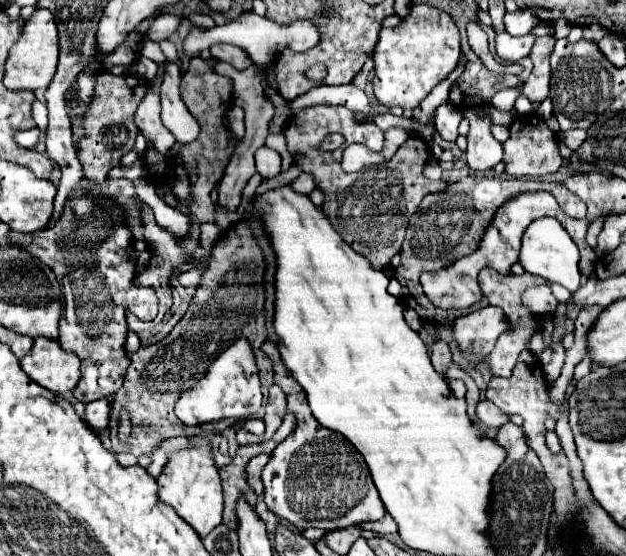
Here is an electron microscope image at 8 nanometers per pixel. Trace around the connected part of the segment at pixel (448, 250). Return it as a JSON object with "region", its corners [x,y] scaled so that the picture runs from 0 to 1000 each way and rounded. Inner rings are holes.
{"region":[[[741,320],[735,327],[716,331],[716,342],[706,349],[684,349],[671,363],[665,385],[658,388],[649,432],[642,442],[642,475],[629,486],[629,500],[645,518],[645,543],[652,554],[661,554],[674,576],[709,583],[709,558],[700,558],[674,525],[674,514],[668,507],[668,496],[677,486],[703,486],[722,475],[722,468],[732,468],[738,460],[748,460],[764,450],[770,424],[786,399],[792,378],[815,356],[837,349],[837,345],[856,345],[856,342],[882,342],[888,349],[891,331],[879,327],[859,327],[859,324],[802,324],[802,320]]]}

